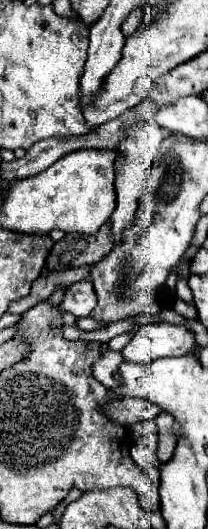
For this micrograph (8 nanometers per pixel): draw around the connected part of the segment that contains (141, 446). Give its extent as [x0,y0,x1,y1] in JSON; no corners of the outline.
[130,436,162,470]

